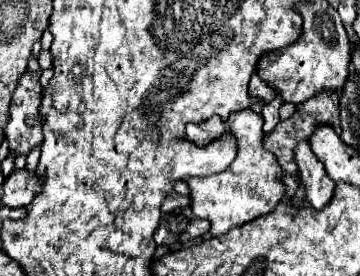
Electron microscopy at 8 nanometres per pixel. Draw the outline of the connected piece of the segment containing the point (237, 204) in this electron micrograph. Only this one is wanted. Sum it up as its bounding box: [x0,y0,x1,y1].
[187,110,287,236]

